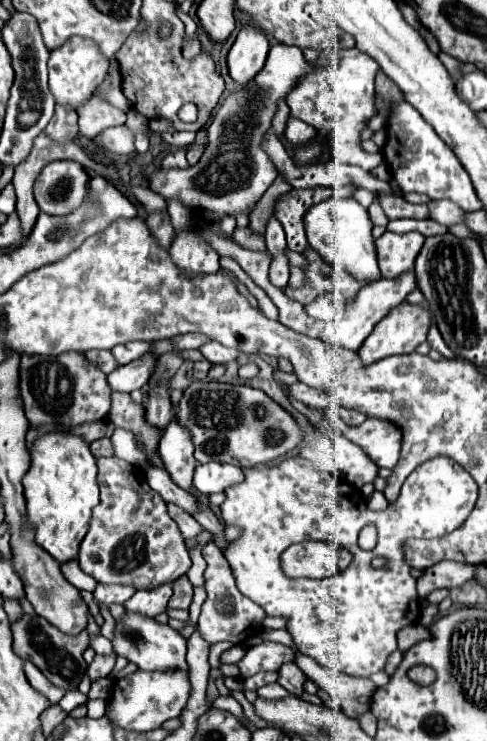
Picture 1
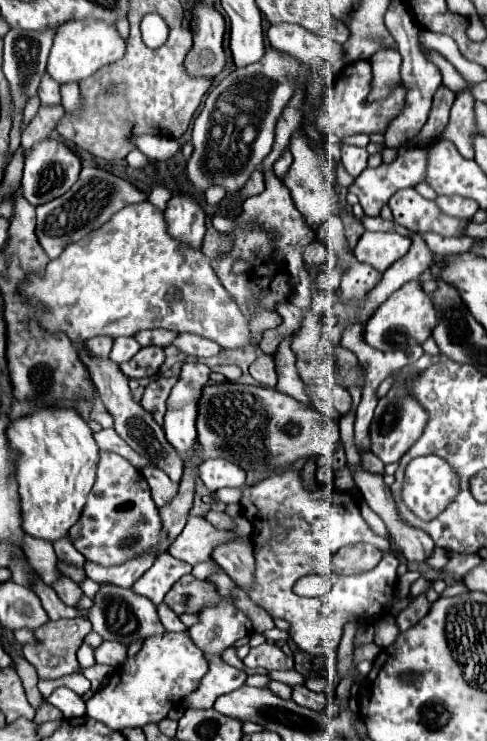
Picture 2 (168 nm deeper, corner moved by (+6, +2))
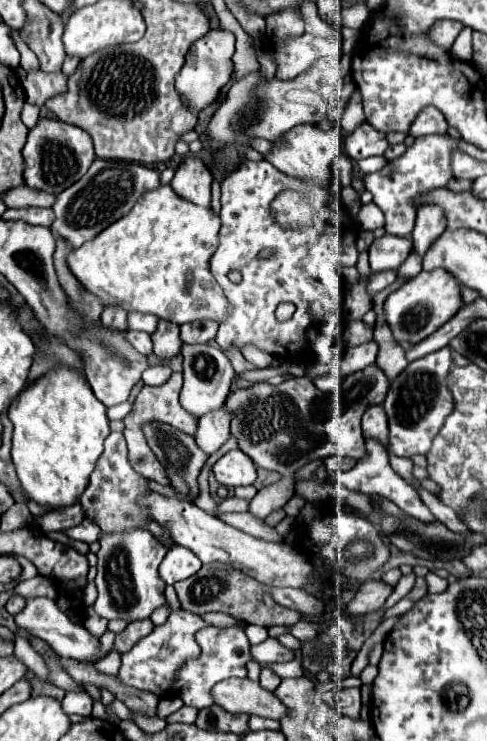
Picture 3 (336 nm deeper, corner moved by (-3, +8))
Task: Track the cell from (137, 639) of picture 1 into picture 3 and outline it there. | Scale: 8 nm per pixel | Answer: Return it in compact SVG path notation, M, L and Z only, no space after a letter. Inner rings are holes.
M143 529L119 531L119 533L101 533L97 551L97 601L93 609L105 619L147 619L151 613L165 603L165 583L159 577L159 561L165 557L167 549Z

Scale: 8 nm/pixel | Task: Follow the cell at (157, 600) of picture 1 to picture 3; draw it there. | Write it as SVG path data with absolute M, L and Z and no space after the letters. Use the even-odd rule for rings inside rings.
M179 545L169 549L165 559L159 565L161 579L167 585L183 581L183 579L191 577L193 573L197 573L199 569L201 569L201 559L191 549L185 549L185 547L179 547Z

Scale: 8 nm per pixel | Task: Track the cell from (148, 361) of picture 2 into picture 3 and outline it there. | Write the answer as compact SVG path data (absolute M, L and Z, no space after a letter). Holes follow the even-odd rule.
M159 321L157 323L157 331L151 335L153 339L153 351L155 355L159 355L161 359L169 359L179 355L183 341L179 339L179 325L171 323L171 321Z

